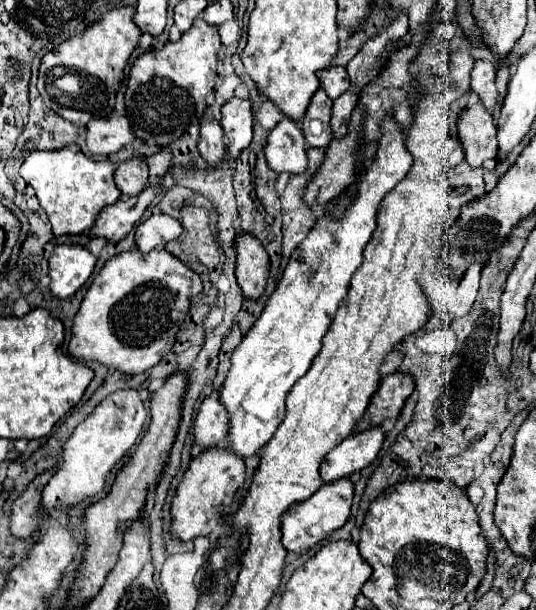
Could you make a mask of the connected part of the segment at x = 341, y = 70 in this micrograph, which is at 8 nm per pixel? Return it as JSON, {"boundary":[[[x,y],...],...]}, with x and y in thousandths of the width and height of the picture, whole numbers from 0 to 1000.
{"boundary":[[[618,107],[603,116],[595,116],[595,133],[599,133],[599,146],[625,166],[629,159],[636,159],[647,146],[651,146],[651,126],[644,110],[629,110]]]}

